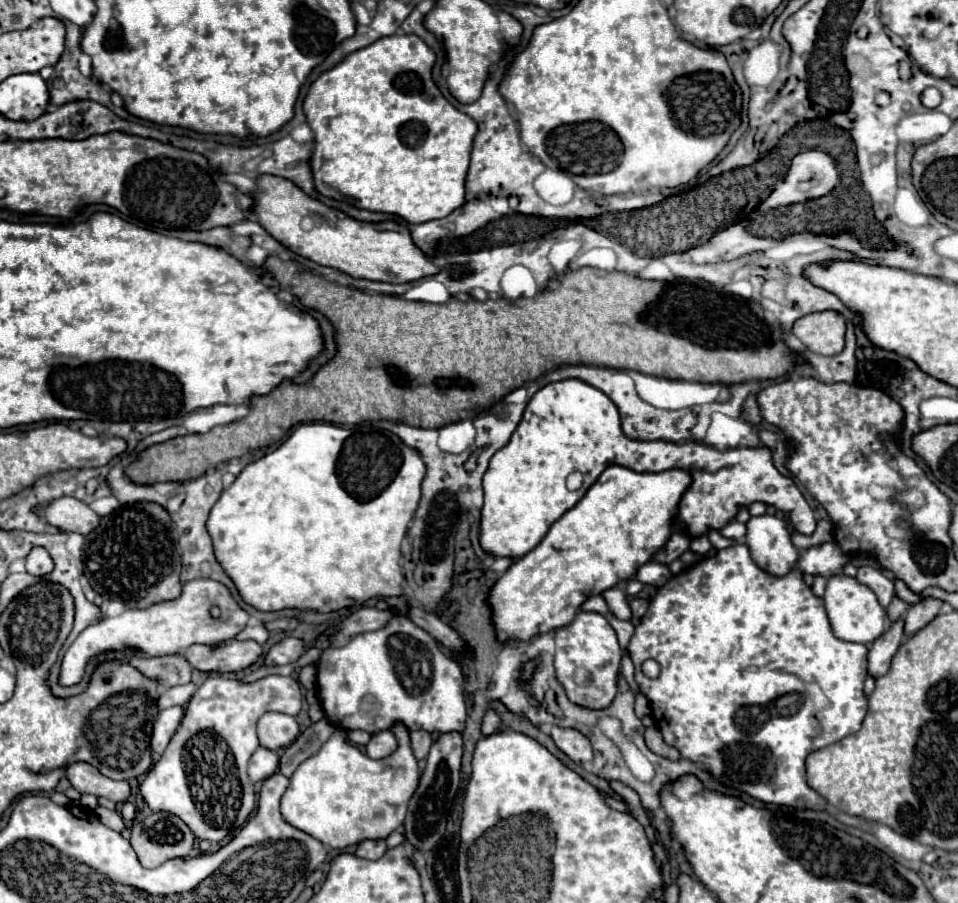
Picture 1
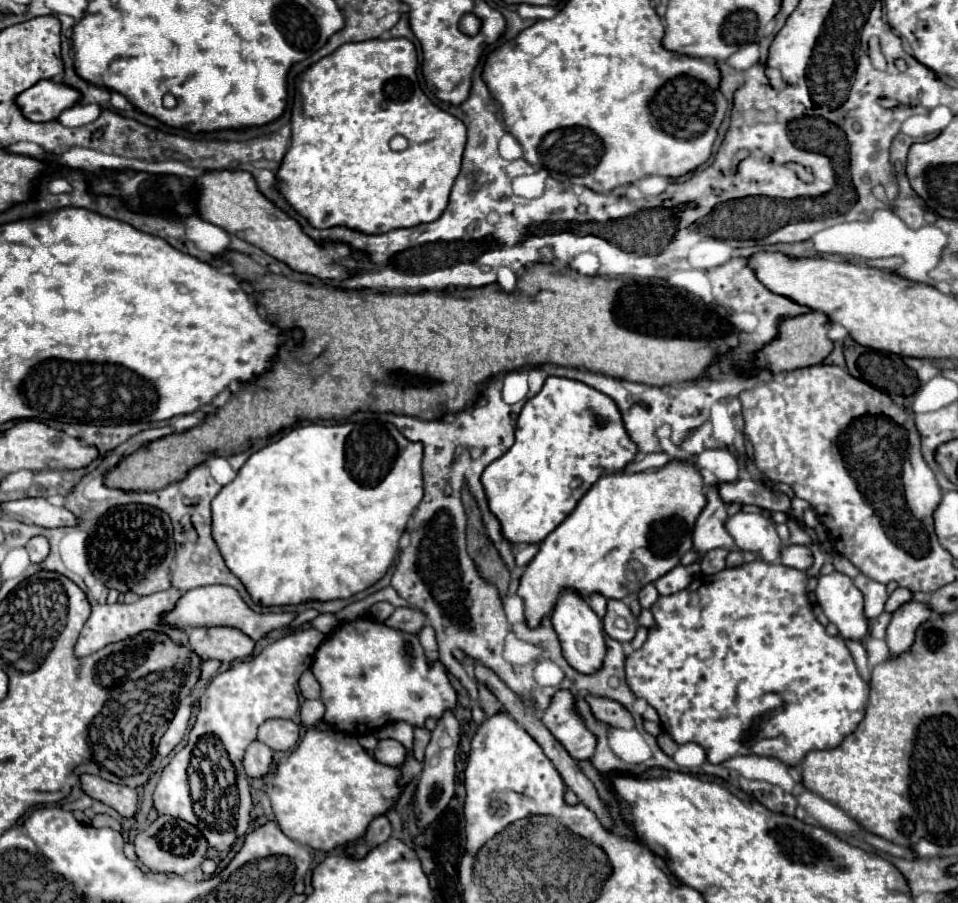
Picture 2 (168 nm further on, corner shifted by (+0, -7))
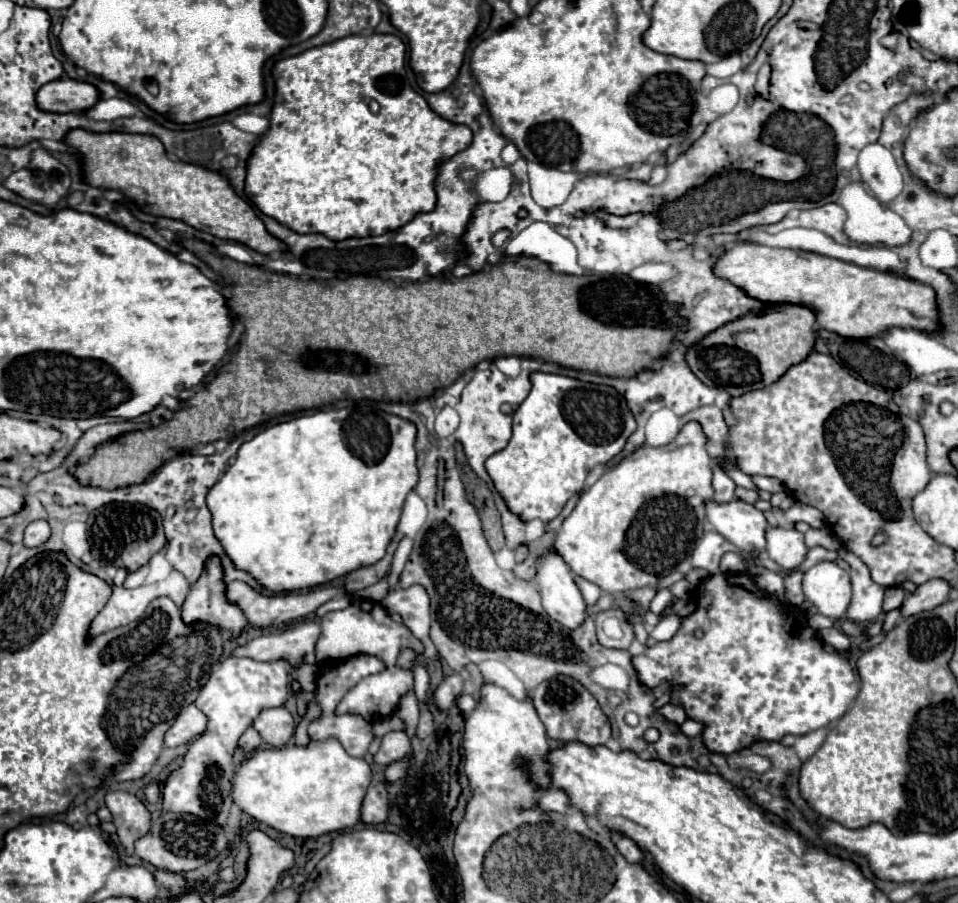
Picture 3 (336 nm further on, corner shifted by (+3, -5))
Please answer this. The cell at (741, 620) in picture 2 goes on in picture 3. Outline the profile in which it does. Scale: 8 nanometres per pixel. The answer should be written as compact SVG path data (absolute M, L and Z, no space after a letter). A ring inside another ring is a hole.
M711 576L695 590L693 600L697 610L683 618L679 632L669 642L659 642L657 646L647 648L641 656L635 656L633 664L645 686L655 688L661 680L671 684L671 702L681 704L691 720L707 726L701 738L709 752L731 754L749 746L753 740L781 740L785 734L809 734L827 726L831 720L841 718L855 702L859 684L849 660L825 652L813 630L801 634L799 628L805 626L801 612L797 612L795 618L781 616L781 608L759 590L751 576ZM697 628L703 630L703 638L695 638Z

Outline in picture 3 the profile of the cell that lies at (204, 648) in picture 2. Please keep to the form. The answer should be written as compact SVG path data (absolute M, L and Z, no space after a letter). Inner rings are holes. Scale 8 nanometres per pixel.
M211 554L207 560L205 560L205 568L203 568L203 574L201 578L191 586L183 606L181 606L181 618L191 624L191 622L197 622L197 620L203 620L203 622L209 622L209 624L215 624L219 626L221 630L233 630L233 636L239 636L247 624L245 620L245 614L243 610L235 604L235 602L229 602L225 598L225 580L223 580L223 566L221 566L221 558L217 558L217 554Z

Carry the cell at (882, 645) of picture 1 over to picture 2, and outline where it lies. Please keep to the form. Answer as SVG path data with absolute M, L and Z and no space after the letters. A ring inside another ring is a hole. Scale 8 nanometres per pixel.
M916 600L900 606L888 624L886 630L886 644L890 648L890 658L900 656L906 652L916 638L916 628L928 620L934 612L928 608L928 604L920 604Z

